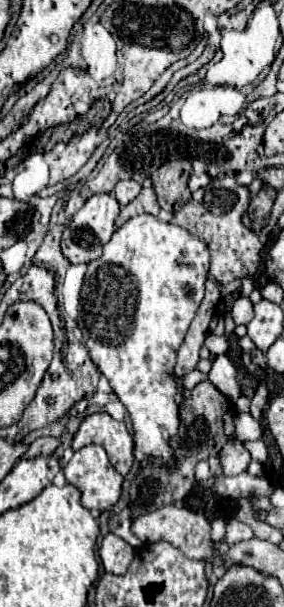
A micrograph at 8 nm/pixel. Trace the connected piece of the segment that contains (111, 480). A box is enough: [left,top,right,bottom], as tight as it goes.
[63,445,123,511]

